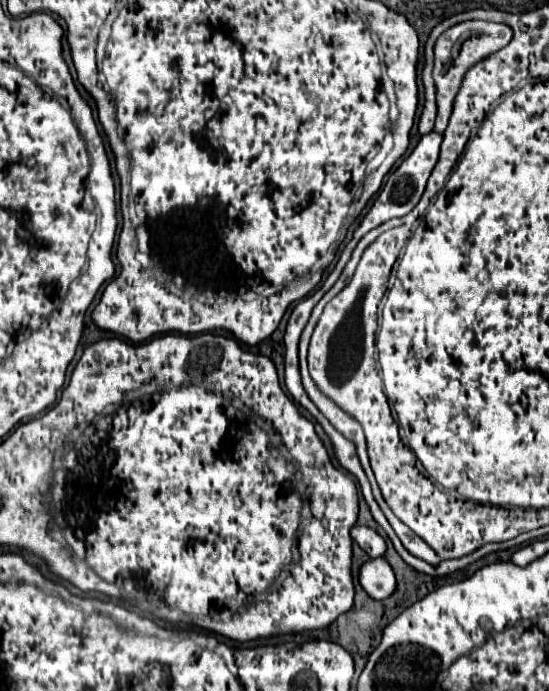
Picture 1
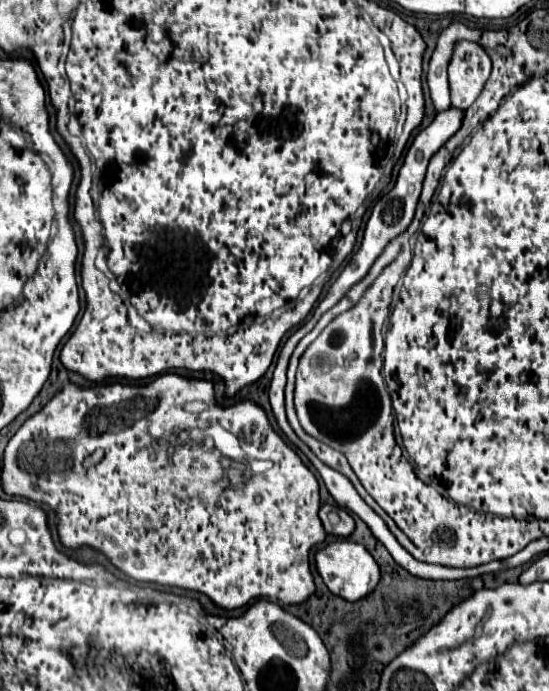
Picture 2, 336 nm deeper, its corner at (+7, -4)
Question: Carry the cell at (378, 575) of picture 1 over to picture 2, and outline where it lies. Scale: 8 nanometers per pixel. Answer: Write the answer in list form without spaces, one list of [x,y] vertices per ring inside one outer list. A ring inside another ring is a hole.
[[[338,541],[338,543],[332,543],[328,547],[324,547],[322,551],[316,553],[316,567],[318,567],[318,573],[322,575],[326,587],[346,599],[346,601],[360,601],[364,599],[366,595],[370,595],[378,581],[380,581],[380,569],[378,569],[378,563],[374,561],[374,557],[364,549],[364,545],[360,543],[352,543],[352,541]]]

